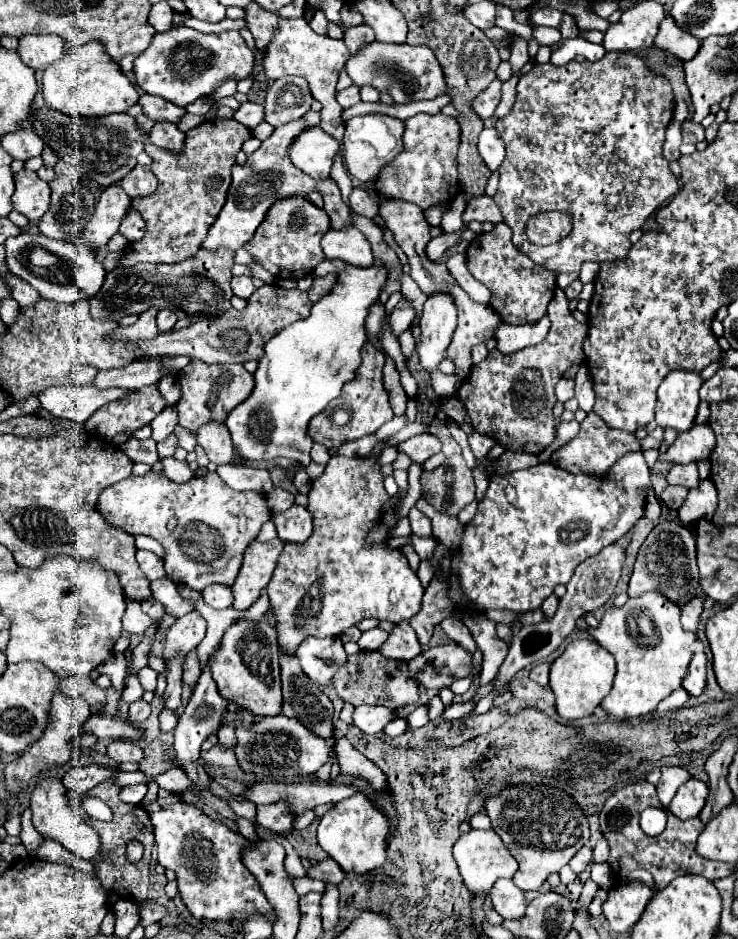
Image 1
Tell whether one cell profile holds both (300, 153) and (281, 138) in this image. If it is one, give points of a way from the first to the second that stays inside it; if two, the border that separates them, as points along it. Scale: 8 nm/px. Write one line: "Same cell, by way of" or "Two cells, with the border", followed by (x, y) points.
Two cells, with the border (304, 131), (300, 133), (299, 137), (296, 137), (296, 140), (291, 144), (291, 148), (289, 148), (289, 156), (292, 163), (304, 173)

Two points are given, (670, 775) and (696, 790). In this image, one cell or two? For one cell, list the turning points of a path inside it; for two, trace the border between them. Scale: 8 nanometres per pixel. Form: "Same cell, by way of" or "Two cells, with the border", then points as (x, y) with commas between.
Two cells, with the border (666, 809), (674, 798), (678, 787), (691, 778)

